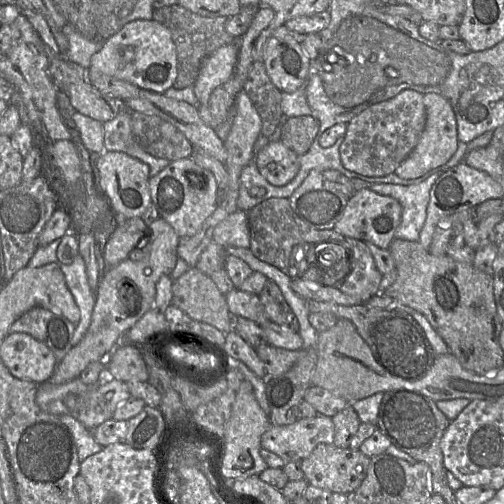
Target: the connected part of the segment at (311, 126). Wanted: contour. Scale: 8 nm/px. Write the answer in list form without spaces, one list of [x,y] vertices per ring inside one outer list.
[[[312,116],[288,117],[282,126],[281,141],[301,156],[310,149],[319,128],[319,120]]]

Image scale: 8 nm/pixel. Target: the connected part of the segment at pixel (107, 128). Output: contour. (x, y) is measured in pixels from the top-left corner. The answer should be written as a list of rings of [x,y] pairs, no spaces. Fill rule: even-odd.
[[[122,110],[115,119],[103,123],[104,151],[123,152],[147,164],[150,178],[166,168],[170,161],[145,152],[136,141],[131,127],[132,111]]]

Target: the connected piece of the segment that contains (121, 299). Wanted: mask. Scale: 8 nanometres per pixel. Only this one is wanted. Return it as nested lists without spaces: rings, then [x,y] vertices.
[[[159,218],[149,226],[147,235],[137,245],[137,248],[143,248],[148,244],[148,253],[141,260],[127,258],[108,268],[96,290],[96,303],[87,332],[58,362],[48,380],[50,383],[63,384],[78,378],[90,363],[105,361],[121,342],[125,342],[125,334],[152,307],[160,277],[170,275],[175,268],[180,240],[173,227],[163,218]]]

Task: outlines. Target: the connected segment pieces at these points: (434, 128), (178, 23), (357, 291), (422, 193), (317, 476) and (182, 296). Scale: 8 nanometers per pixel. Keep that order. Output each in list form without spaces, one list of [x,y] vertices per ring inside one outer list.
[[[424,95],[426,125],[421,138],[409,156],[396,168],[394,174],[403,179],[416,179],[432,169],[446,164],[458,148],[457,122],[450,102],[442,95]]]
[[[180,5],[154,10],[153,20],[169,29],[176,47],[178,75],[173,88],[182,90],[193,87],[203,60],[220,47],[236,41],[226,31],[228,19],[204,17]]]
[[[345,237],[351,251],[351,266],[344,279],[328,286],[338,287],[344,294],[366,303],[379,293],[383,275],[377,269],[367,244],[359,239]]]
[[[433,174],[419,184],[409,186],[369,183],[370,190],[396,199],[402,206],[401,222],[395,231],[395,238],[419,241],[427,216],[430,190],[438,177],[439,174]]]
[[[320,444],[301,461],[304,479],[309,485],[332,493],[349,494],[365,479],[370,458],[359,449]]]
[[[196,267],[189,268],[172,284],[172,304],[191,319],[210,324],[227,334],[233,330],[225,295],[210,276]]]

